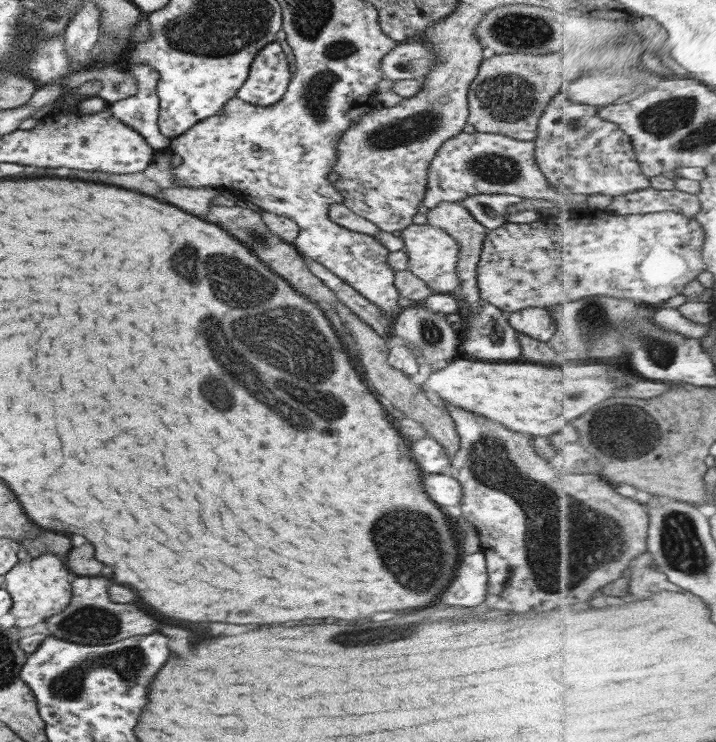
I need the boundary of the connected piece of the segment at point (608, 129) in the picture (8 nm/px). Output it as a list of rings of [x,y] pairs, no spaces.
[[[556,94],[554,100],[551,100],[543,110],[537,128],[537,137],[534,140],[535,162],[548,184],[556,188],[558,192],[562,192],[563,195],[570,192],[577,199],[606,194],[616,198],[652,187],[651,180],[642,170],[632,135],[628,134],[619,124],[602,117],[599,113],[601,109],[602,107],[589,105],[582,96]]]

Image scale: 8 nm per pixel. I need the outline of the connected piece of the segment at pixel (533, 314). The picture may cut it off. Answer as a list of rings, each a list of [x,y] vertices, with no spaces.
[[[526,308],[510,315],[510,326],[518,333],[526,334],[530,338],[542,342],[548,342],[554,332],[556,323],[552,320],[552,315],[542,308]]]

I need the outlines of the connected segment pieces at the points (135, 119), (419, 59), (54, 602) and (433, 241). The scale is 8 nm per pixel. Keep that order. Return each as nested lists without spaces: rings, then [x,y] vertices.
[[[131,64],[130,71],[138,81],[138,92],[134,96],[109,104],[112,116],[139,132],[154,149],[167,148],[171,144],[158,126],[159,96],[157,82],[159,73],[147,64]]]
[[[423,42],[397,44],[380,63],[384,80],[422,79],[435,63],[435,52]]]
[[[33,556],[27,562],[20,561],[5,574],[5,589],[10,593],[13,603],[9,612],[16,618],[15,626],[23,632],[36,628],[37,624],[46,621],[51,616],[62,612],[72,600],[70,572],[62,566],[62,562],[52,556]]]
[[[412,224],[401,231],[400,238],[408,257],[411,271],[421,278],[435,293],[453,293],[460,284],[460,277],[456,274],[459,259],[459,244],[445,230],[428,224]]]

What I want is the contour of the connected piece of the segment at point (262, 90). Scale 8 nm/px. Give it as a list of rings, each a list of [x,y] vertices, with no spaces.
[[[274,41],[255,55],[248,78],[236,97],[256,106],[269,107],[284,96],[290,79],[286,55],[280,44]]]

